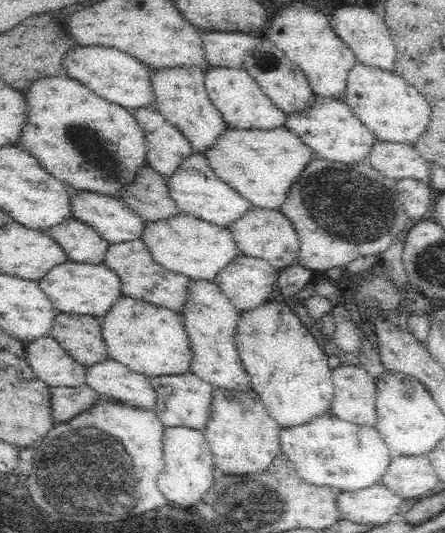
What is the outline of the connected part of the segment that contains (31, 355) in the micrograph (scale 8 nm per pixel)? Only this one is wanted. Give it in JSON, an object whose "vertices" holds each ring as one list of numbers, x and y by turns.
{"vertices":[[53,337,26,343,26,360,38,378,50,387,86,384,86,367,78,363]]}

